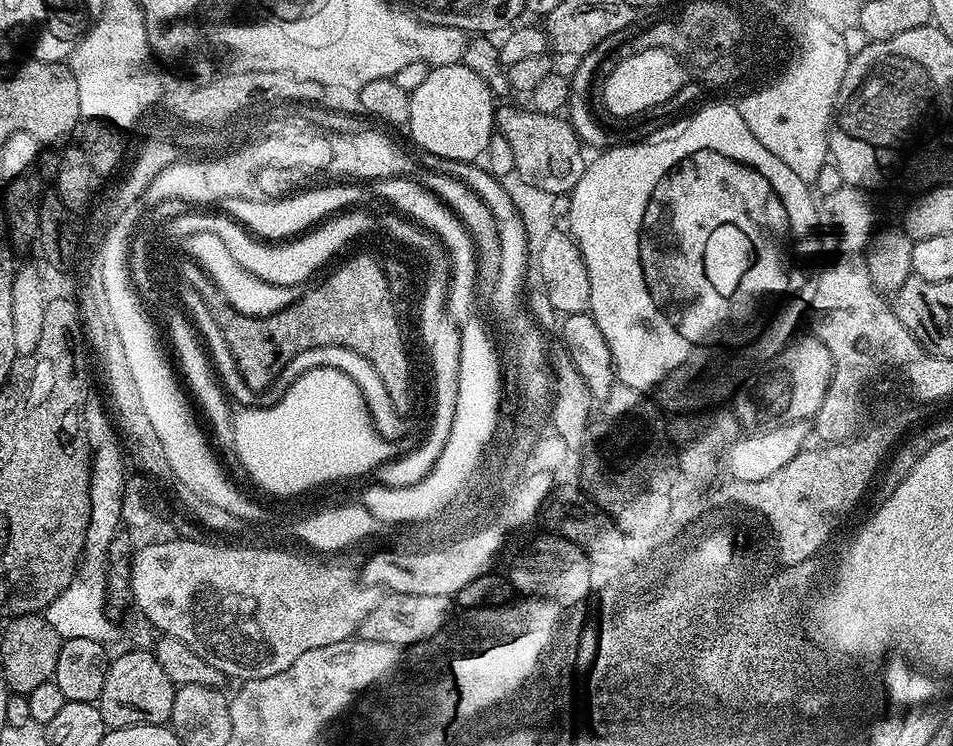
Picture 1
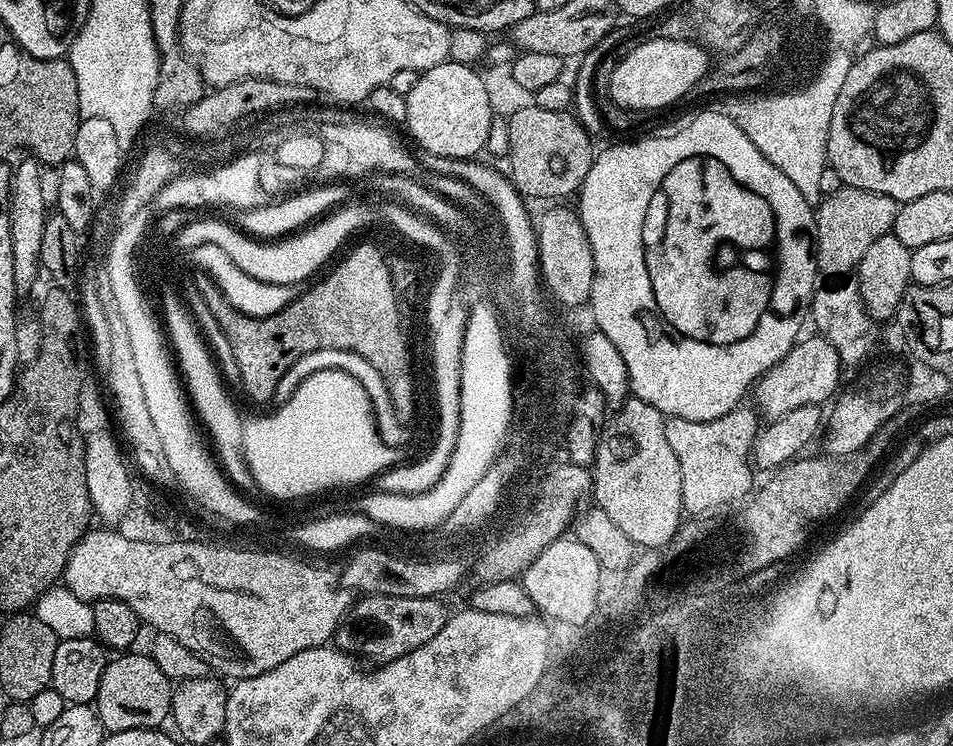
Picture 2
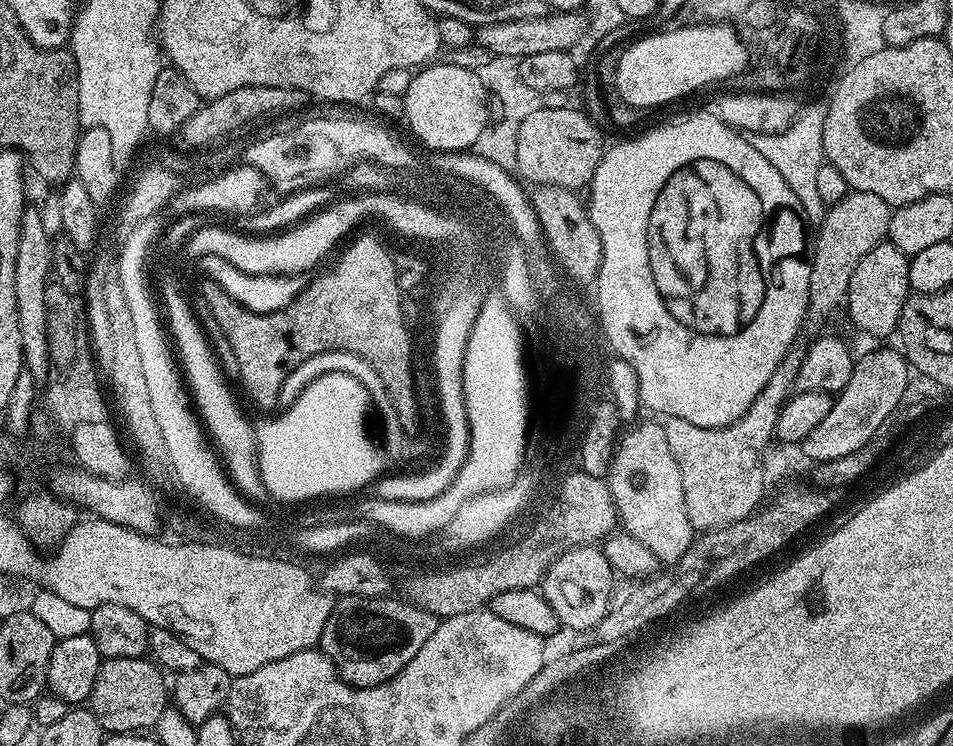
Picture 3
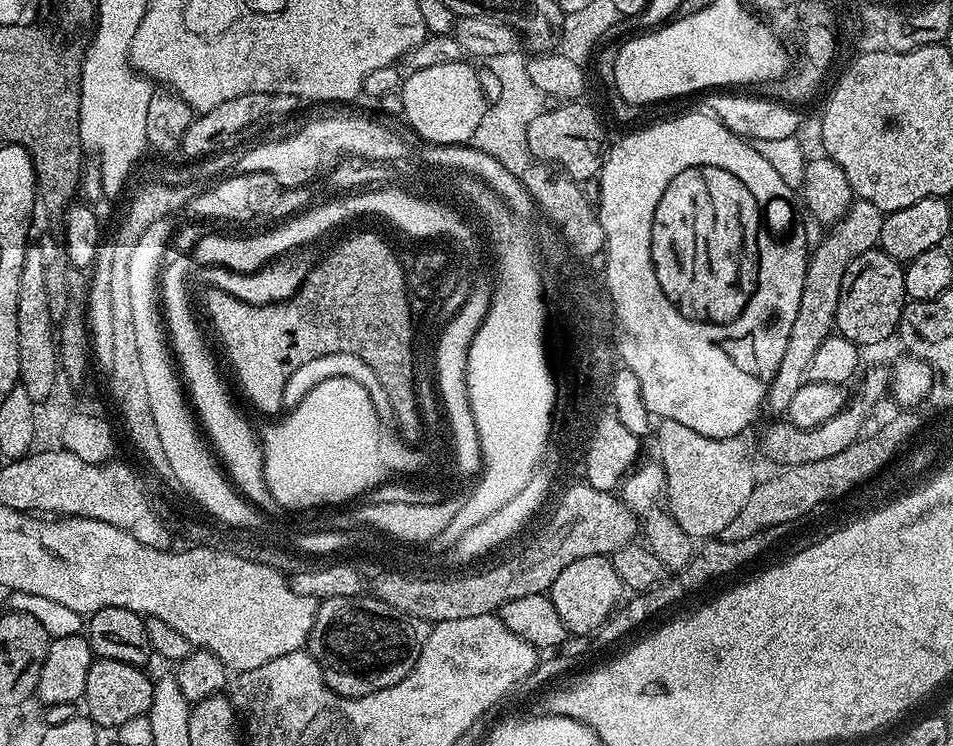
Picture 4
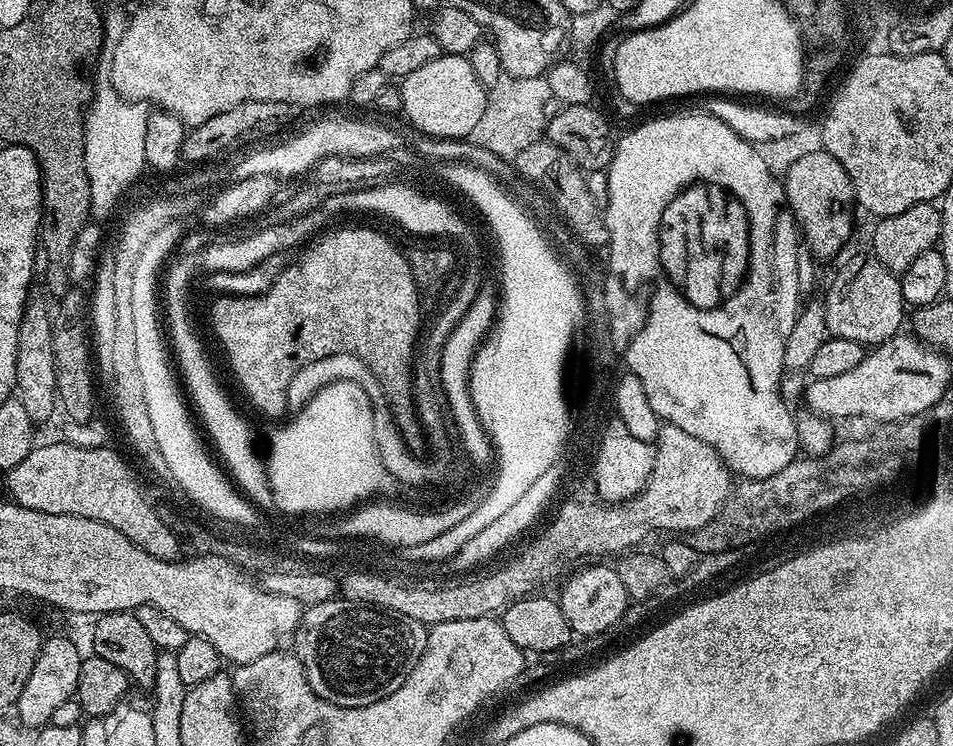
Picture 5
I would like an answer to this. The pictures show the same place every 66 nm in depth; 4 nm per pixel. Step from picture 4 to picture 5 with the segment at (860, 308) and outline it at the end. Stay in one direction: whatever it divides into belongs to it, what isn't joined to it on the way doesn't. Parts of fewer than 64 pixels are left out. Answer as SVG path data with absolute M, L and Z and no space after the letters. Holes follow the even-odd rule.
M867 251L852 256L836 272L828 294L822 303L826 310L826 326L829 336L850 338L865 346L885 344L897 335L906 324L906 305L902 298L902 286L897 273L890 271L878 257Z

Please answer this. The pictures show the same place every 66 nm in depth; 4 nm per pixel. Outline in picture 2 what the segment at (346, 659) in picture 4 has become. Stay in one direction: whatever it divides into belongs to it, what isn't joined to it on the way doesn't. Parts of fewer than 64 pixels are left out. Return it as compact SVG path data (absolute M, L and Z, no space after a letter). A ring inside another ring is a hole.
M361 595L348 609L347 619L344 623L336 627L335 647L347 652L349 656L363 658L365 661L372 660L368 662L373 665L386 665L391 660L397 660L406 654L410 654L410 650L418 650L418 646L430 642L430 638L434 638L434 634L438 634L438 630L442 630L442 626L446 626L450 612L449 609L444 609L444 602L443 599L431 596Z

